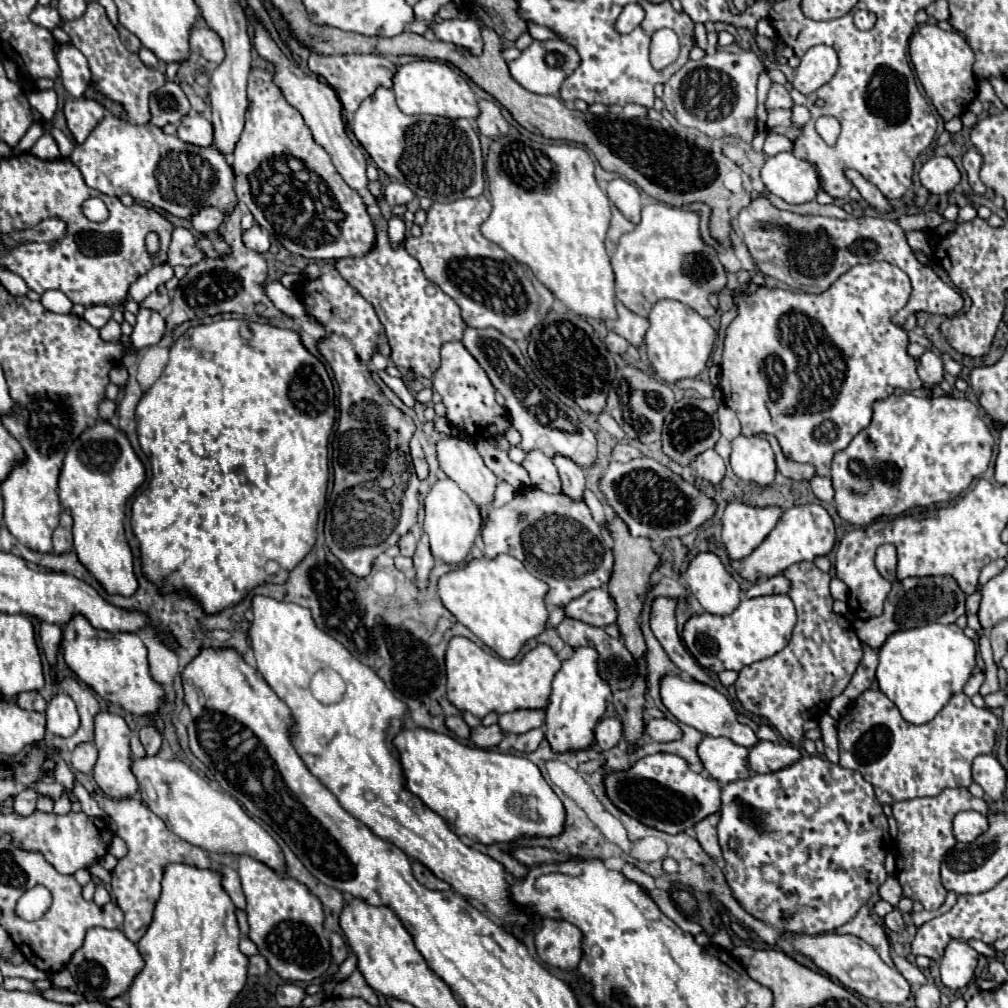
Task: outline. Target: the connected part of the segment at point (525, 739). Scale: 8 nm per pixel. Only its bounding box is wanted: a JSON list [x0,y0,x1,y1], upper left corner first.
[514,729,544,753]

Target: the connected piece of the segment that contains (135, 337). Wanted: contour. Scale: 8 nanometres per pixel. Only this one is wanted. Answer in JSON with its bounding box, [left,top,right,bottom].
[130,309,164,349]

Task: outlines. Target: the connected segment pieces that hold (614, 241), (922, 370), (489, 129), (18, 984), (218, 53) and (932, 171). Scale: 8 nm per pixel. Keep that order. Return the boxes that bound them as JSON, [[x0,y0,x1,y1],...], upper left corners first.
[[606,205,634,255],[918,351,944,385],[476,99,508,139],[4,979,36,991],[190,27,224,65],[920,157,960,195]]

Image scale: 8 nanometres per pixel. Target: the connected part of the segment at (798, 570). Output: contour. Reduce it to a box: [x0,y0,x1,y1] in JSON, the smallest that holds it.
[734,561,862,745]

